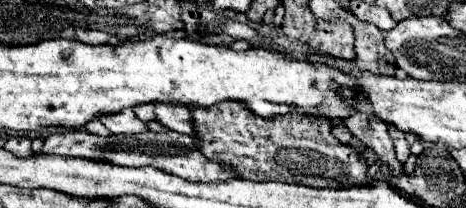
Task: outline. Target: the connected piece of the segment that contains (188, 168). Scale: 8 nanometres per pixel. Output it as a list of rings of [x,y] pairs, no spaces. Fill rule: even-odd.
[[[57,131],[45,139],[43,153],[47,155],[71,155],[85,157],[95,161],[105,161],[113,165],[131,165],[131,167],[157,167],[161,171],[181,175],[187,181],[225,181],[231,179],[231,173],[223,169],[217,161],[209,161],[201,155],[201,151],[193,145],[191,135],[183,135],[177,131],[145,131],[139,135],[111,135],[99,137],[93,133],[67,133]]]

